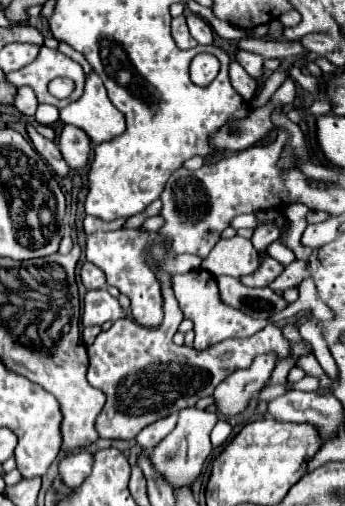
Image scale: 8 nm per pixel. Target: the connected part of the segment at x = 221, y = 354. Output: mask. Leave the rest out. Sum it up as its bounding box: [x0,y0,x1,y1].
[87,259,289,439]

